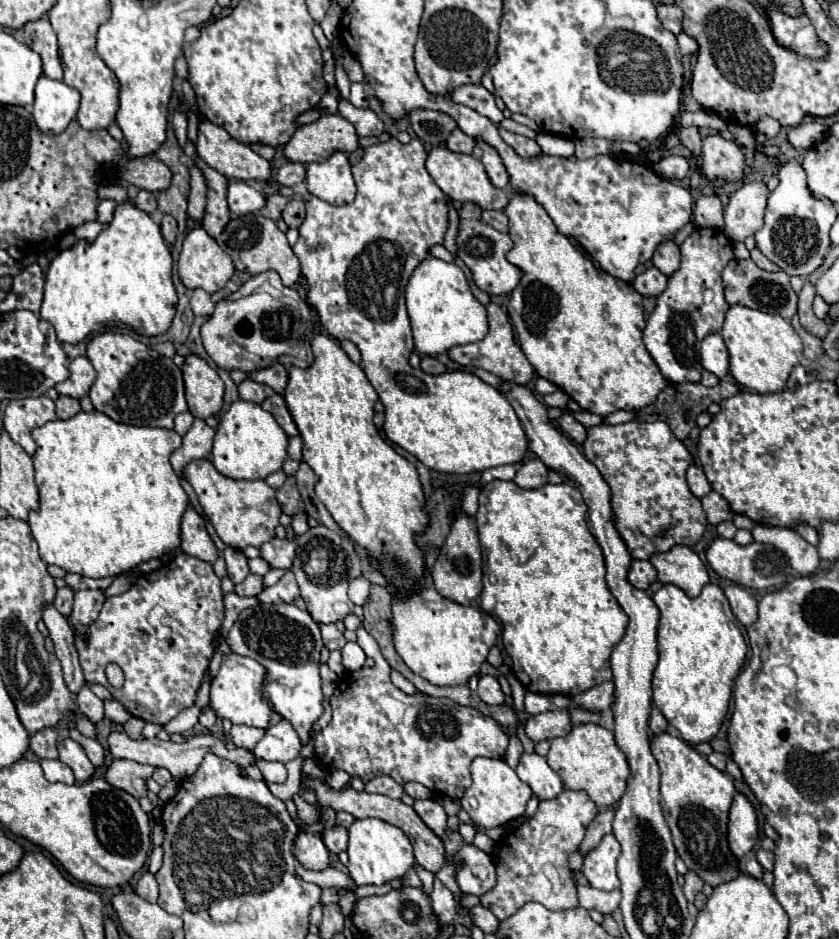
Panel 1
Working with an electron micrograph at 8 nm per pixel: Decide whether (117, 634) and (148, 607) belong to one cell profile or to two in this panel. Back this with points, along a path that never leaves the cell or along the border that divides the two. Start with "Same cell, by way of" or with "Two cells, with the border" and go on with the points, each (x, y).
Same cell, by way of (120, 626)

